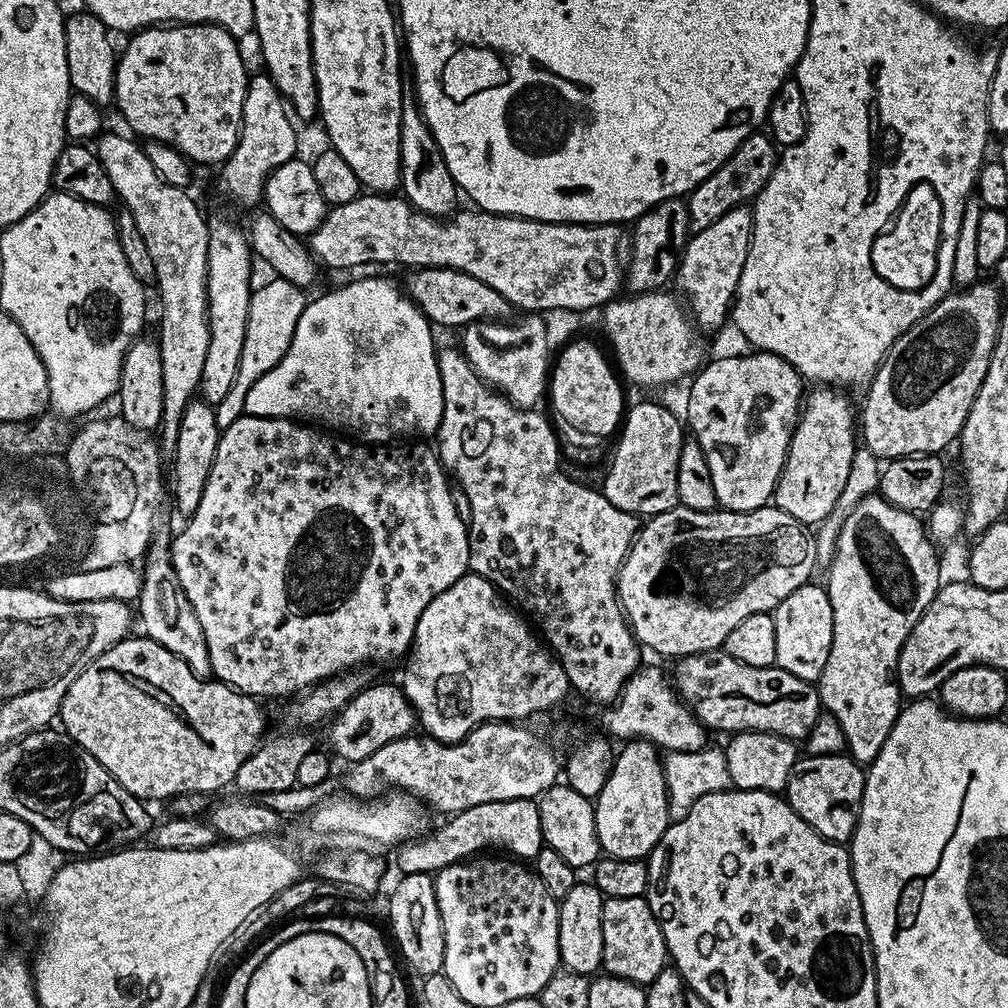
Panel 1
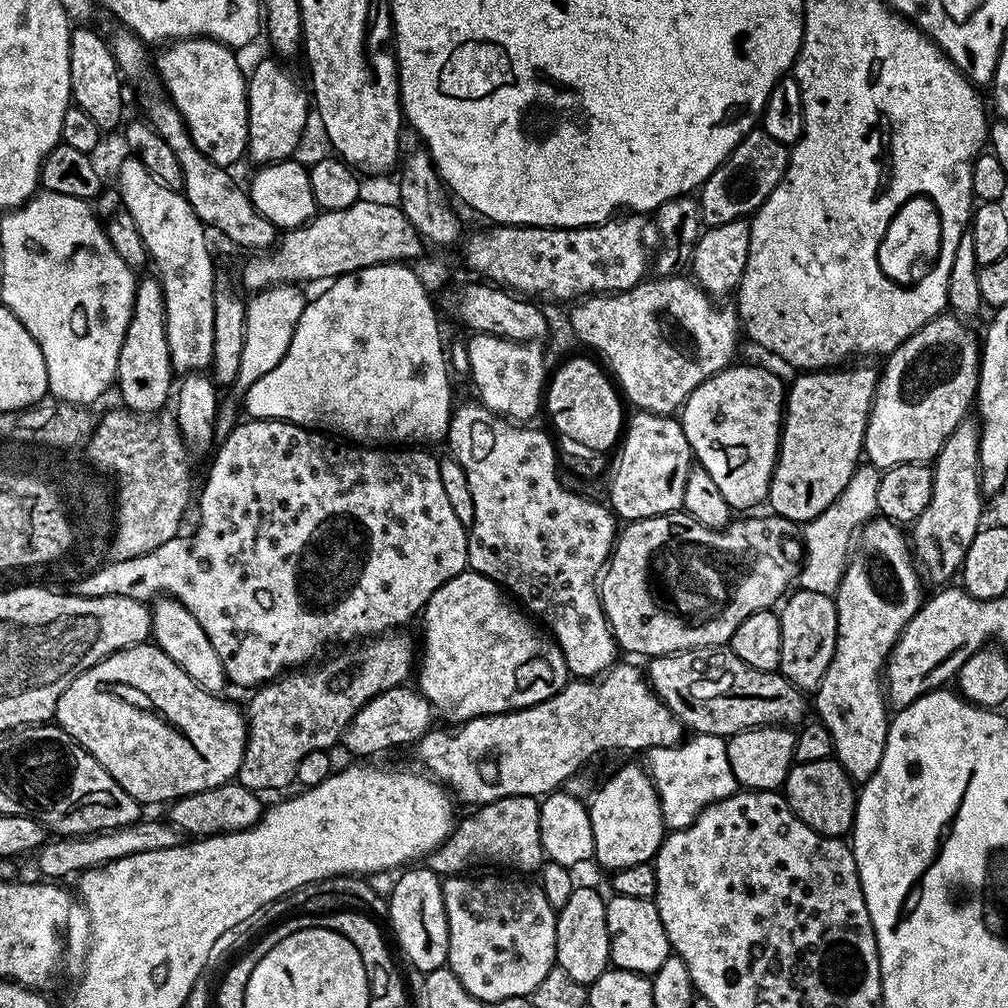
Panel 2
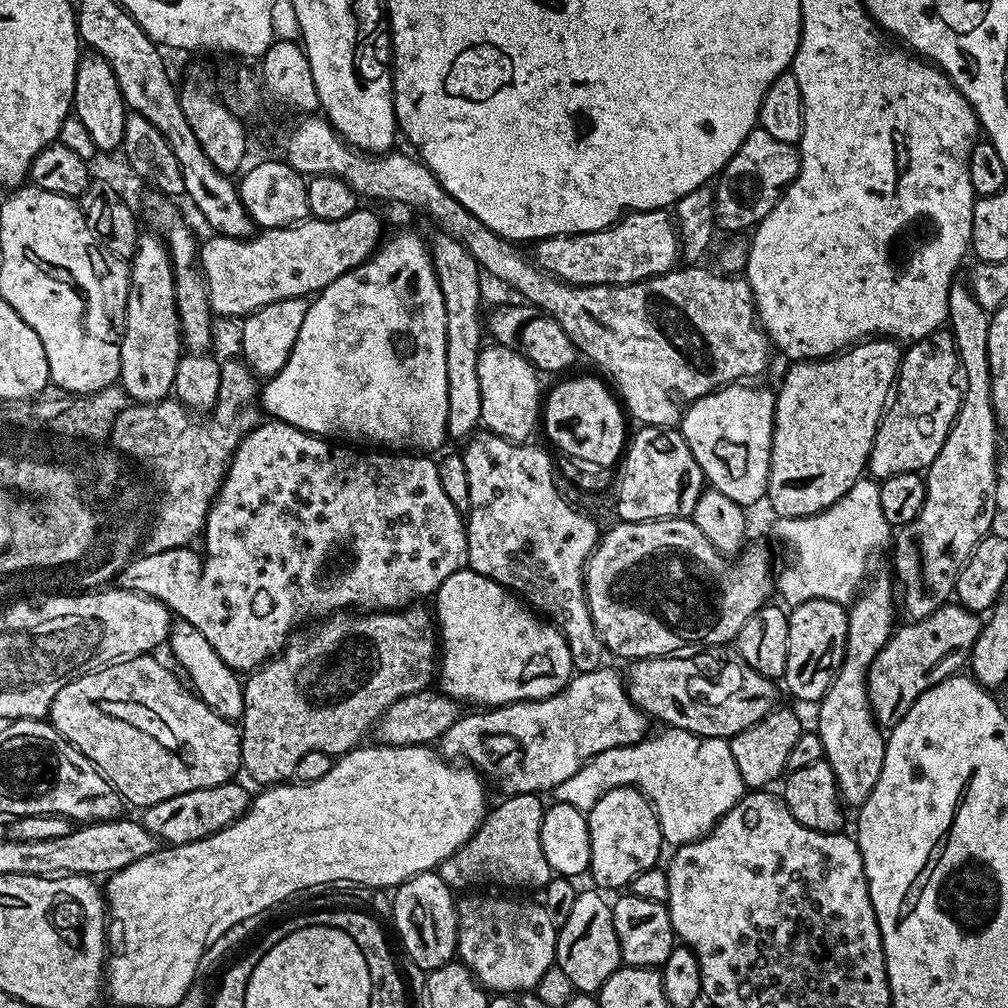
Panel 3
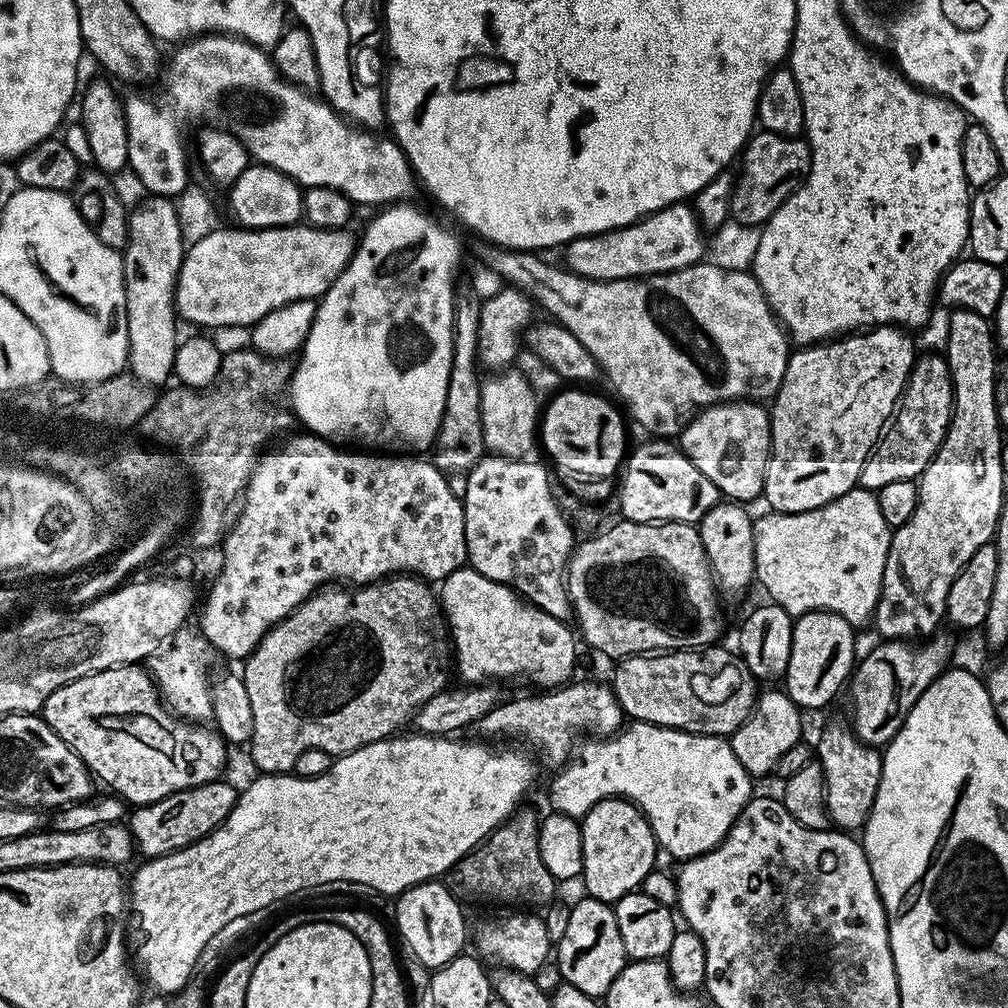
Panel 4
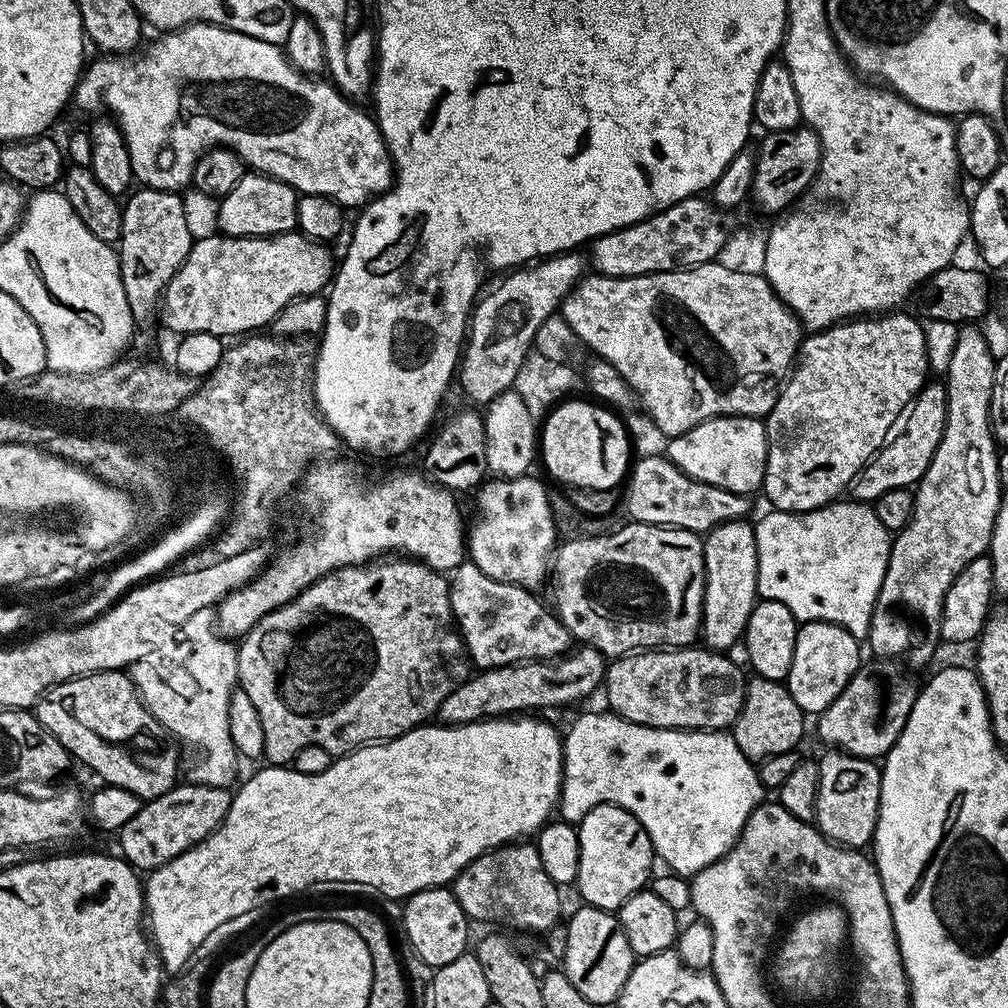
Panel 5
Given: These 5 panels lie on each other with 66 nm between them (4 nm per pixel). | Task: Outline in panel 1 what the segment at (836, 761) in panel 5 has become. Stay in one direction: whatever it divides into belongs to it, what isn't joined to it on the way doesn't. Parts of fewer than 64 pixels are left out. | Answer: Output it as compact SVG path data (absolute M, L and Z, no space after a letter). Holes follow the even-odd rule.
M879 494L863 496L840 527L836 552L826 568L826 587L834 610L834 638L818 687L823 711L832 712L834 718L838 718L838 726L842 726L842 734L846 734L847 755L861 766L878 758L878 750L882 750L886 738L890 738L890 730L900 716L902 693L894 679L894 669L910 630L914 630L918 618L922 618L941 586L936 551L937 545L928 534L925 521L915 512L898 510L898 506Z

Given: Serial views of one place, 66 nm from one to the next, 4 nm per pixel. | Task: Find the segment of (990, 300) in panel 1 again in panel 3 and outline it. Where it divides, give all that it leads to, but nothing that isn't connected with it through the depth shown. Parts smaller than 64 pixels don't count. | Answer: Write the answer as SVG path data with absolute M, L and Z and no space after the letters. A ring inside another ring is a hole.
M951 331L933 332L931 336L909 343L900 357L900 370L896 374L894 395L884 415L880 417L880 425L872 443L872 452L868 456L867 471L877 481L883 482L894 474L923 473L927 470L934 462L934 458L938 458L942 442L946 442L946 434L958 414L963 393L964 374L960 370L960 356L956 353L956 344L952 340Z

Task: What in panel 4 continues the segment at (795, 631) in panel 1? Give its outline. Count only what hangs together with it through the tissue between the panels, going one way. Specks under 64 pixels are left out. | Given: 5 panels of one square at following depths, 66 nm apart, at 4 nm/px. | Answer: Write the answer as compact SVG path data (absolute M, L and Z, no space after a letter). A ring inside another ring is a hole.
M807 612L795 617L792 625L792 641L790 642L790 666L782 678L782 684L788 693L788 697L802 710L826 707L839 694L840 687L843 684L845 687L849 683L854 665L858 660L856 636L852 632L855 632L854 625L846 622L846 618L842 618L833 612Z

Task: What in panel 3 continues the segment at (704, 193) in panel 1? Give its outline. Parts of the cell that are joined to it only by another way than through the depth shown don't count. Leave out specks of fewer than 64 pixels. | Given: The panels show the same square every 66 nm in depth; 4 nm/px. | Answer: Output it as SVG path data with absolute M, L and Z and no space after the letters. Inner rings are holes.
M758 126L753 128L750 134L746 134L734 158L730 158L719 176L715 177L712 205L717 229L721 233L736 232L732 234L744 234L740 232L755 229L762 218L774 210L780 195L794 182L799 169L800 150L797 145L778 142L778 138L766 134L766 130Z

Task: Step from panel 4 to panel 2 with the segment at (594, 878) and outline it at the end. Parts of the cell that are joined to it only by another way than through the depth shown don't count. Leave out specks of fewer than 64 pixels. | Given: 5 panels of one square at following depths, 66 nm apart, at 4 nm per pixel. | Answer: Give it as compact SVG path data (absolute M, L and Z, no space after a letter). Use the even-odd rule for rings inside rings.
M628 764L620 768L596 793L592 796L592 804L587 805L590 826L592 827L592 841L596 847L594 853L595 863L608 868L609 873L617 872L630 866L638 866L655 861L656 852L660 849L666 835L664 819L660 813L660 799L656 793L656 787L652 784L652 777L643 767L636 764Z

